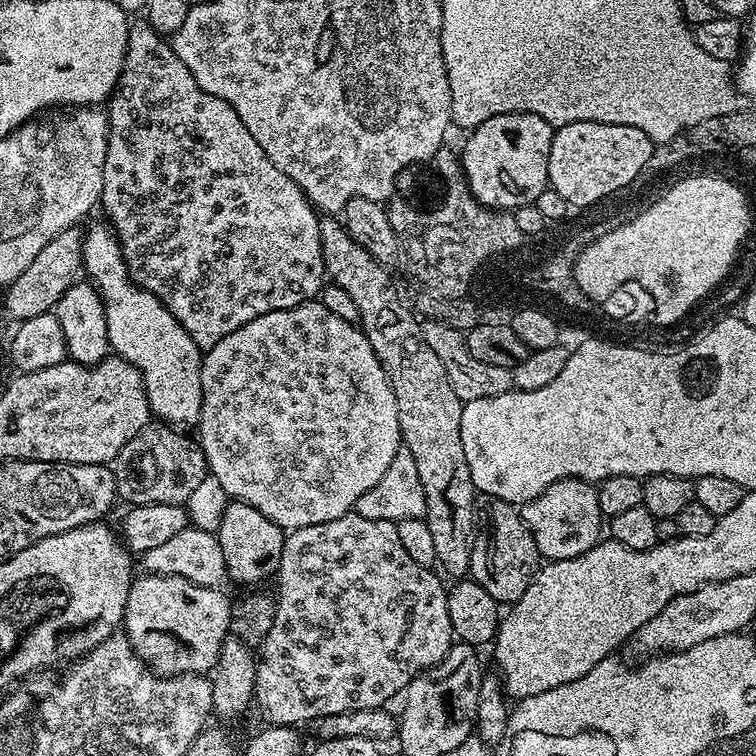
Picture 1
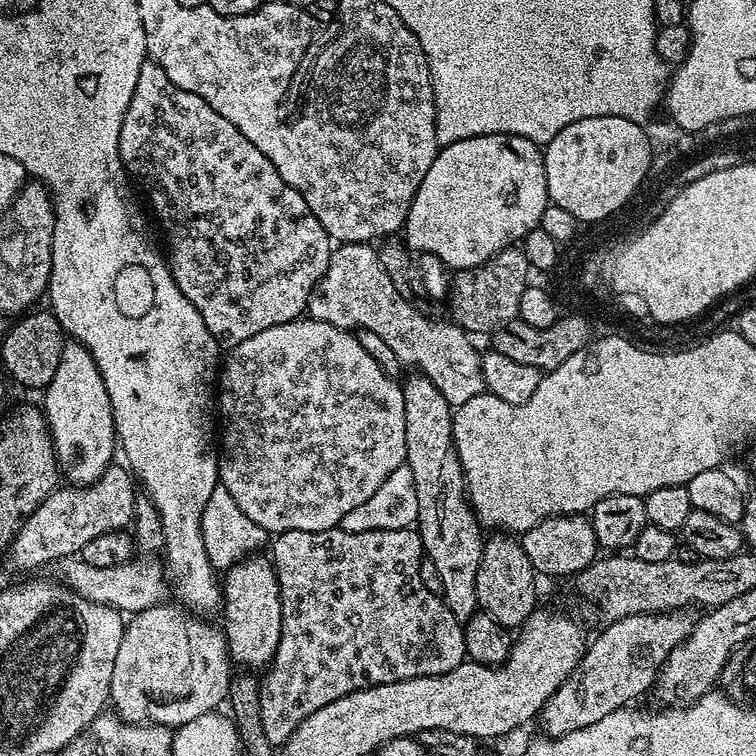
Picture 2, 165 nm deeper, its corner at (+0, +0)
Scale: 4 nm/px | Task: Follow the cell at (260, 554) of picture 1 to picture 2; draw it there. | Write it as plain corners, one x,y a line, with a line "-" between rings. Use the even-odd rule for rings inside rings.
267,555
244,557
222,576
222,631
233,665
244,670
264,670
271,665
282,638
282,598
276,571

